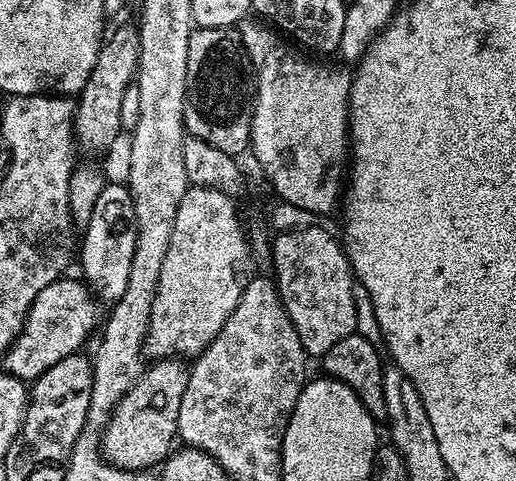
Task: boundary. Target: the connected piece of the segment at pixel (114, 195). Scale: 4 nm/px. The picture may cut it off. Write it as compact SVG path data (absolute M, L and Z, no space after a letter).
M107 182L105 189L96 197L96 209L92 209L92 221L80 235L81 278L103 304L113 305L128 285L128 269L132 269L132 253L136 249L136 217L125 182Z

